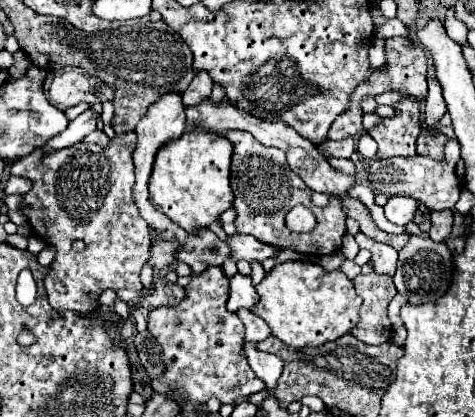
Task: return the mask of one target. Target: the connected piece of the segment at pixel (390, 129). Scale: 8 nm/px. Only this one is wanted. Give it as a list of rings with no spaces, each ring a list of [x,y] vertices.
[[[405,96],[393,104],[393,110],[393,118],[381,118],[369,128],[369,136],[379,144],[378,159],[417,154],[417,137],[421,131],[419,100]]]

